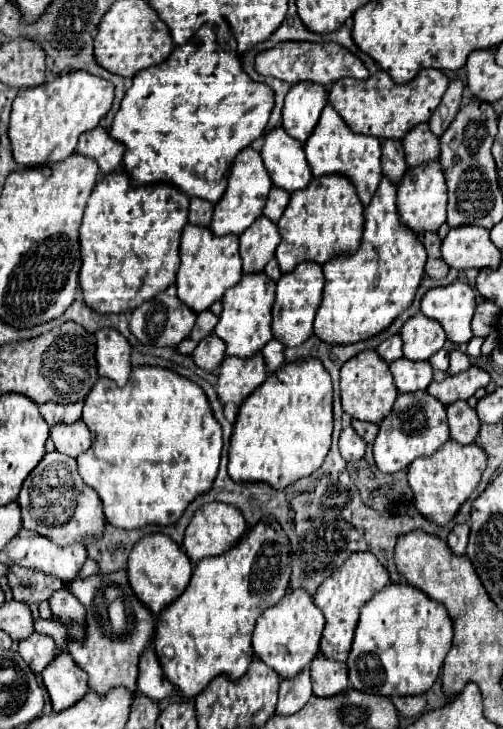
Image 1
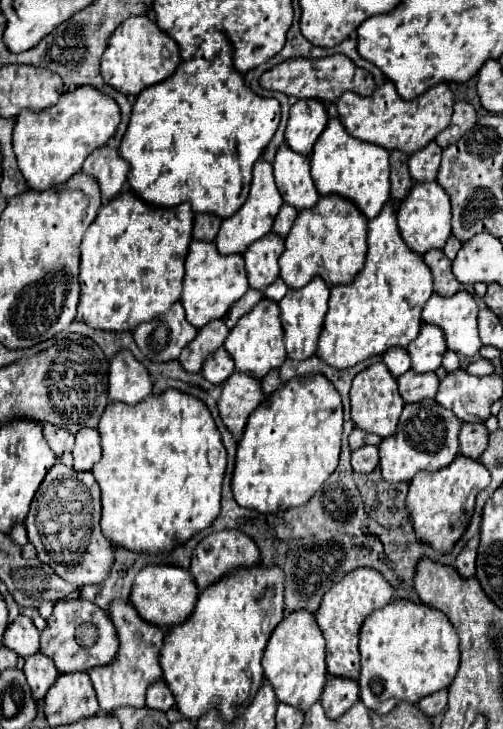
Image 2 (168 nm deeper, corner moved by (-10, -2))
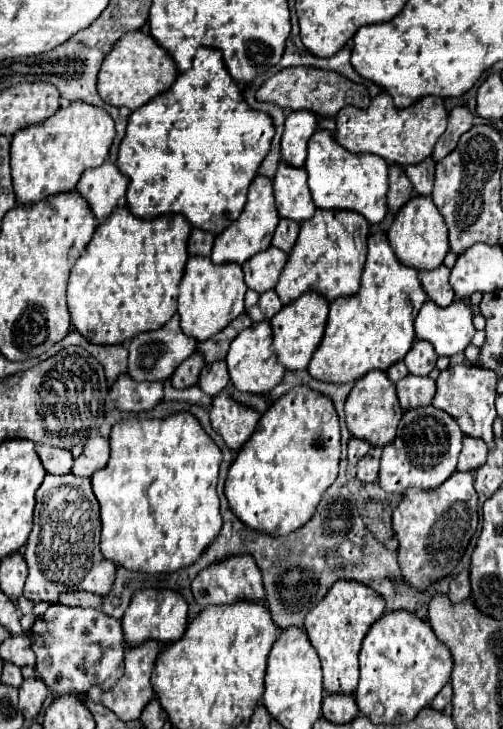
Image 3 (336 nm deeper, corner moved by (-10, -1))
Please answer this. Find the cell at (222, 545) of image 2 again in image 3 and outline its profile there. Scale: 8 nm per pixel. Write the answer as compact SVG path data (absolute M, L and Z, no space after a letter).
M250 555L228 557L222 563L216 563L216 565L204 569L202 573L198 573L196 579L192 581L192 595L194 595L194 601L200 607L230 605L230 603L236 603L236 601L264 603L266 605L266 595L264 595L264 587L262 587L262 575L260 575L260 571L254 565L254 559Z

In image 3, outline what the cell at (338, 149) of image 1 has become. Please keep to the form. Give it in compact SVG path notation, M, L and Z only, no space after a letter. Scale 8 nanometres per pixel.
M316 131L308 143L308 157L304 169L308 171L308 187L318 209L328 211L356 211L376 225L386 217L389 164L374 155L350 155L336 143L330 131Z

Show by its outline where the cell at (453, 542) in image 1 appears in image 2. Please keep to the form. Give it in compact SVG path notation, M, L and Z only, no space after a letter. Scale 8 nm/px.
M466 544L456 558L456 568L462 576L472 576L474 574L474 564L476 564L476 550Z

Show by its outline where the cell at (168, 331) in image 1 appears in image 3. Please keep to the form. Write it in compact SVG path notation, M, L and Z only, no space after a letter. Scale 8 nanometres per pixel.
M174 315L162 329L148 331L134 337L128 345L128 375L134 381L166 381L172 377L176 367L196 351L196 339L184 335L178 327L178 315Z

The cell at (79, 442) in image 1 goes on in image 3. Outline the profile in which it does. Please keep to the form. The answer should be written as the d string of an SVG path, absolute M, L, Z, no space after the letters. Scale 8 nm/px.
M90 437L84 453L74 461L72 475L76 477L92 477L94 471L106 467L110 457L110 445L104 437Z

